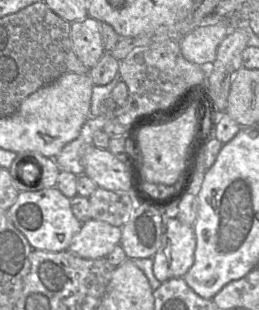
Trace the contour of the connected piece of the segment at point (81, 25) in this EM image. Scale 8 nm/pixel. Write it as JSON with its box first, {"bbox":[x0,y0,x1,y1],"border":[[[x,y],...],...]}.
{"bbox":[71,16,104,69],"border":[[[88,16],[71,23],[72,47],[79,60],[89,69],[104,55],[100,21]]]}

